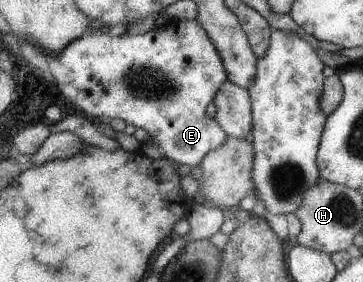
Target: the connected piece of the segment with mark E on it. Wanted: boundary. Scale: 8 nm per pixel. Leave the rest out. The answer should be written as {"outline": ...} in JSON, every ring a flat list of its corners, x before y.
{"outline":[[195,18,191,21,172,20,159,29,145,31,143,35,123,33,119,37,111,37,105,30,86,32,67,43,57,55,49,55,40,51,39,47,33,49,37,55,41,54,45,58,55,85,59,87,67,103,71,103,89,119,103,115,107,119,115,118,127,125,141,127,143,131,147,131,150,144,161,149,166,159,172,163,192,168,201,166,207,151,217,149,228,137,214,117,205,115,205,107,213,101,215,93,227,80,227,74,214,43,205,35,201,23]]}

